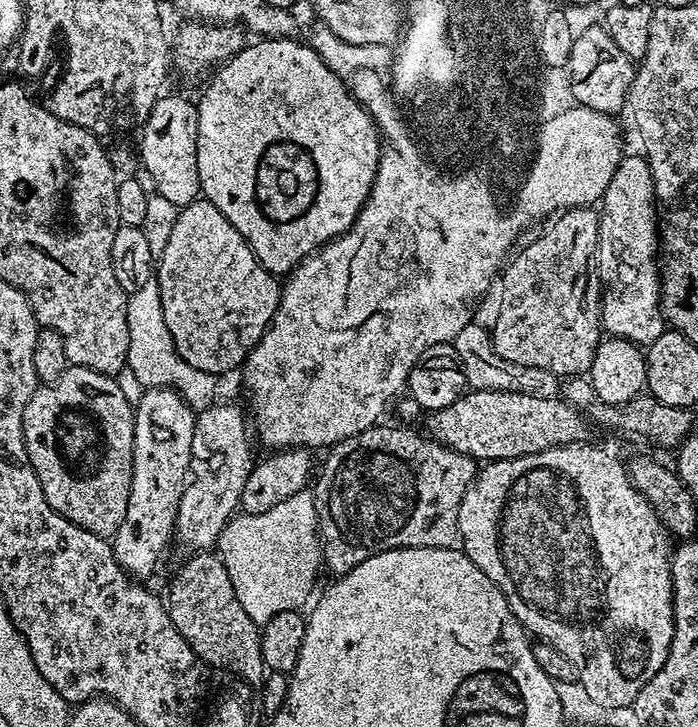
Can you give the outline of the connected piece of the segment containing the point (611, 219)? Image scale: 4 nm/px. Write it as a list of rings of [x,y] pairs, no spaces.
[[[640,154],[625,155],[598,204],[600,225],[594,268],[600,271],[600,284],[604,287],[604,296],[599,297],[603,331],[641,346],[654,343],[666,331],[660,310],[656,207],[654,178],[647,160]]]

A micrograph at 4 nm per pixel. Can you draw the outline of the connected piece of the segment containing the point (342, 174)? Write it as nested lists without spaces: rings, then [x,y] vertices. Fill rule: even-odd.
[[[260,38],[255,42],[257,44],[249,43],[240,49],[237,56],[230,57],[216,68],[214,72],[216,77],[209,82],[208,89],[201,94],[200,100],[198,99],[198,178],[203,199],[218,206],[218,210],[222,210],[230,226],[234,226],[234,230],[238,230],[238,234],[246,238],[246,242],[260,260],[260,265],[273,274],[287,274],[298,267],[309,254],[334,237],[343,234],[354,223],[357,214],[368,200],[380,165],[382,137],[371,114],[352,97],[342,77],[326,66],[313,50],[311,43],[299,44],[300,40],[296,38],[284,40]]]

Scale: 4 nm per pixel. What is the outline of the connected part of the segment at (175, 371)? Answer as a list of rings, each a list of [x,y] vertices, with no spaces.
[[[155,278],[146,282],[139,290],[128,293],[126,326],[130,328],[130,350],[126,367],[134,370],[138,382],[142,382],[146,390],[173,388],[197,414],[217,403],[217,377],[190,366],[190,362],[183,360],[176,352],[174,338],[170,338],[170,326],[166,326],[166,314],[162,314],[160,283]]]

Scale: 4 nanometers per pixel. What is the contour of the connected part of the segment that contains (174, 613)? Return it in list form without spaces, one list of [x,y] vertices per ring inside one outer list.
[[[196,552],[176,572],[166,595],[169,620],[186,638],[197,657],[213,669],[240,674],[254,688],[264,683],[266,669],[261,652],[261,627],[239,602],[223,560],[212,552]]]

